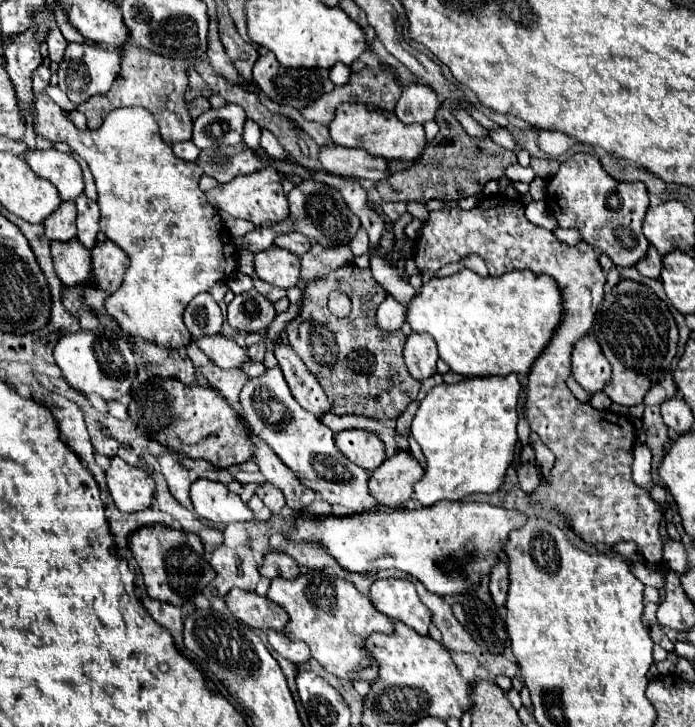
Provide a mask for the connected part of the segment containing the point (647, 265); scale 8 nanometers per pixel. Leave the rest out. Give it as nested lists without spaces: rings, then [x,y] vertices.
[[[649,246],[649,252],[645,258],[641,258],[635,268],[647,276],[647,278],[659,278],[661,276],[661,268],[663,268],[663,256],[655,250],[655,246]]]

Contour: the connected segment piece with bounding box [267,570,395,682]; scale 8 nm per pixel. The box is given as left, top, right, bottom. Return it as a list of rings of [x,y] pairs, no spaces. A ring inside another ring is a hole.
[[[309,570],[295,580],[275,578],[271,582],[269,594],[273,602],[281,604],[289,614],[289,624],[285,626],[283,634],[291,640],[301,640],[311,648],[313,658],[331,674],[341,680],[365,680],[375,682],[379,678],[377,660],[373,658],[371,650],[367,650],[365,640],[373,632],[393,634],[393,620],[385,614],[379,614],[373,602],[363,596],[351,582],[331,576],[325,572]]]

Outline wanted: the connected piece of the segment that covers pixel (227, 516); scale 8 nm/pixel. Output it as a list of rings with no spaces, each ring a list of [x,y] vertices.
[[[197,478],[191,484],[191,500],[193,500],[195,512],[203,520],[209,520],[213,524],[263,520],[237,494],[229,492],[225,484],[211,482],[207,478]]]

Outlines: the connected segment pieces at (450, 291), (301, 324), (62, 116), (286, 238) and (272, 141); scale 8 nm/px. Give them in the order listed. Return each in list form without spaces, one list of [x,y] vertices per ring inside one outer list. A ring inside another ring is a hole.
[[[463,270],[449,278],[433,278],[423,284],[421,294],[407,304],[407,322],[413,332],[427,332],[435,338],[439,358],[463,376],[507,376],[511,372],[527,376],[533,362],[543,354],[555,330],[563,320],[563,296],[551,276],[535,272],[505,272],[497,278],[483,278],[471,270]]]
[[[343,266],[343,270],[335,270],[331,278],[311,282],[311,286],[305,288],[303,310],[299,318],[287,326],[291,348],[327,392],[333,414],[363,414],[389,420],[397,418],[419,394],[421,382],[409,374],[403,362],[405,334],[401,330],[385,332],[377,326],[375,312],[383,298],[385,290],[373,280],[371,270]],[[331,290],[343,290],[351,298],[353,310],[347,318],[337,318],[329,312],[327,300]]]
[[[39,94],[33,118],[35,132],[39,136],[51,142],[69,144],[69,148],[85,160],[99,192],[97,204],[101,208],[101,230],[107,234],[109,240],[119,244],[129,254],[131,266],[125,272],[121,288],[107,298],[107,312],[119,322],[121,330],[131,336],[139,336],[147,342],[155,342],[167,348],[187,346],[191,342],[191,334],[183,322],[187,304],[199,292],[209,292],[217,282],[229,280],[229,276],[237,268],[235,252],[225,248],[225,242],[221,238],[221,216],[199,190],[199,178],[203,176],[203,170],[199,170],[195,162],[177,158],[171,146],[161,140],[159,126],[153,114],[139,106],[115,108],[105,116],[103,124],[97,130],[77,130],[67,114],[49,96]]]
[[[295,232],[277,236],[277,238],[275,238],[275,244],[277,244],[279,248],[285,248],[285,250],[297,254],[297,256],[303,256],[303,254],[311,248],[311,244],[307,242],[307,236],[303,236],[303,234],[295,234]]]
[[[263,130],[263,134],[261,134],[261,148],[263,148],[271,158],[281,160],[281,162],[289,162],[285,148],[277,142],[277,138],[275,138],[269,130]]]

